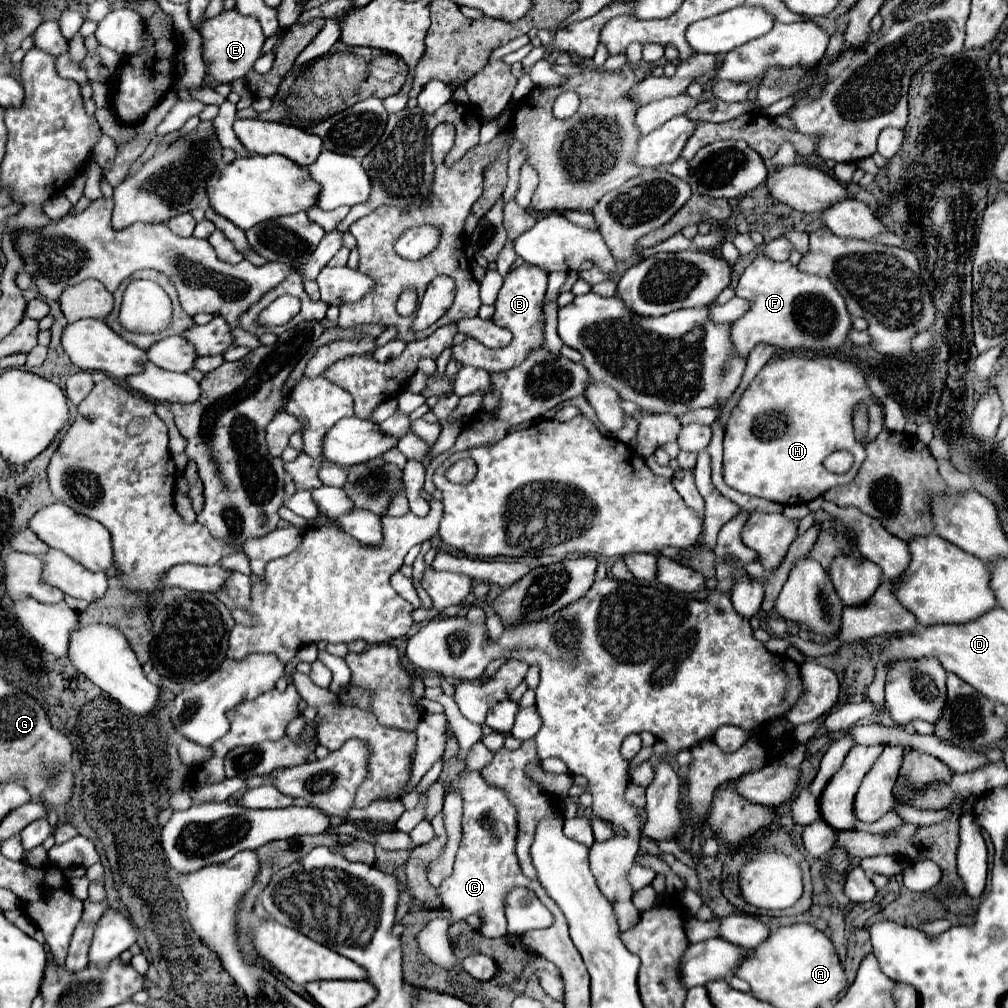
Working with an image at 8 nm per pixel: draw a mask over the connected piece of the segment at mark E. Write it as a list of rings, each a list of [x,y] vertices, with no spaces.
[[[236,10],[222,12],[216,18],[202,22],[198,32],[202,36],[202,60],[206,64],[206,76],[210,76],[210,82],[202,84],[202,88],[216,88],[218,84],[232,84],[234,80],[244,78],[254,68],[254,62],[262,56],[262,46],[266,40],[258,20],[252,16],[242,16]]]

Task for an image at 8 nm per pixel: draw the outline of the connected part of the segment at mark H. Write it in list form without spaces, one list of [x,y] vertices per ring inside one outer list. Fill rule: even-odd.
[[[794,354],[766,364],[744,390],[728,418],[724,434],[724,482],[742,494],[778,504],[804,504],[822,496],[832,486],[848,484],[866,458],[866,442],[856,440],[852,426],[852,414],[858,404],[868,408],[866,442],[870,442],[882,432],[884,414],[856,364],[830,356],[808,360]],[[836,450],[848,450],[854,456],[854,464],[846,474],[828,472],[826,476],[822,462]]]

